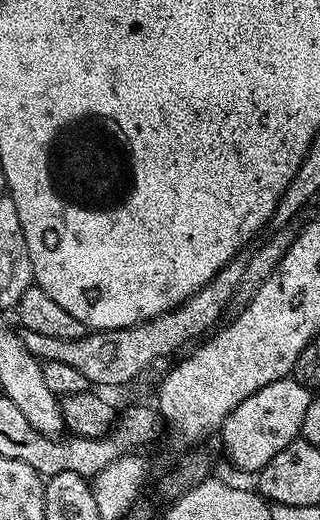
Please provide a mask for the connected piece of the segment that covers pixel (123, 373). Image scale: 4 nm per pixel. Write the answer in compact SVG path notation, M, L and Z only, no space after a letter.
M243 260L231 261L218 271L218 275L214 275L214 279L210 279L210 283L206 283L206 287L190 295L190 299L149 321L121 329L88 331L78 339L53 339L50 335L38 335L38 331L24 329L22 333L24 346L26 351L30 351L30 355L37 357L41 363L54 361L74 367L81 375L86 375L89 386L128 385L155 361L162 360L183 345L191 346L220 323L218 322L220 316L227 311L228 304L234 299L237 300L244 267Z

